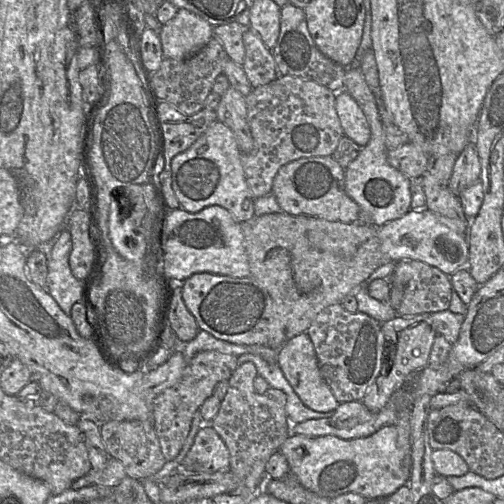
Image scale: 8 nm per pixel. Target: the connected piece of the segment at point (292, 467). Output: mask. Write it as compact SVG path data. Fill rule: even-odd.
M392 425L382 427L369 437L352 440L331 435L290 435L278 451L286 457L290 473L305 489L328 499L356 493L368 501L387 497L408 485L412 454L404 454L398 448L397 440L397 428Z

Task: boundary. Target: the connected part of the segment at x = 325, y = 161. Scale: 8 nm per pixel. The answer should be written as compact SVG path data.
M332 157L300 158L282 166L274 177L271 193L282 212L312 216L327 221L359 222L358 204L345 192L345 169Z

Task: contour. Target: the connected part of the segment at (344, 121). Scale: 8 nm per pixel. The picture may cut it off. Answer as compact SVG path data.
M341 90L335 107L344 135L360 147L366 146L370 139L370 126L355 99L346 90Z

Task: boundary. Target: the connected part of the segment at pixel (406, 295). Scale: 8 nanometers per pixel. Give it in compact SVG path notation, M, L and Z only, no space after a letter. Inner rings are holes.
M402 260L394 265L389 282L403 286L403 298L397 308L397 314L405 317L418 314L431 314L448 310L452 295L450 277L436 267L418 260Z

